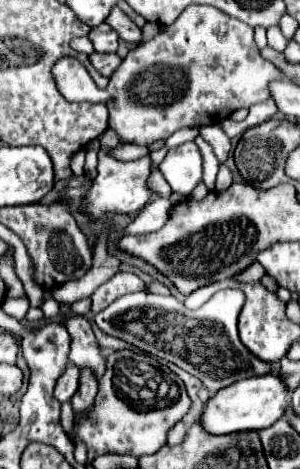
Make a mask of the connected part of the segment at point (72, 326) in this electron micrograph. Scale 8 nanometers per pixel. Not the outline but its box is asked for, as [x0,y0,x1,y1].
[64,316,104,378]

